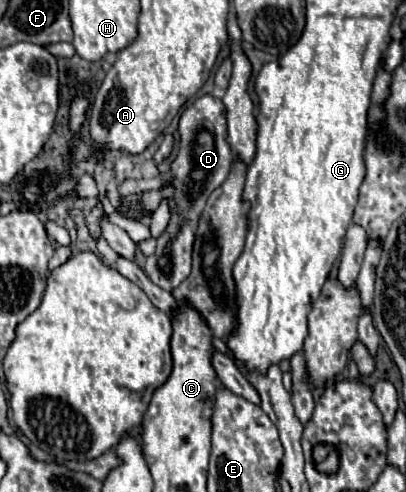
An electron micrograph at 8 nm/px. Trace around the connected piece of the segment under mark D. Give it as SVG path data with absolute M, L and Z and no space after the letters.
M211 94L201 96L195 104L191 104L181 120L179 120L179 132L181 132L181 144L177 160L171 164L173 174L173 186L175 186L175 202L177 212L171 216L171 222L157 238L157 250L153 256L145 262L145 274L151 278L153 284L157 284L163 290L177 288L191 272L191 248L193 248L193 234L197 228L197 218L201 216L201 210L205 208L205 200L209 194L225 182L231 170L231 148L225 140L225 116L223 116L223 102L215 100Z

